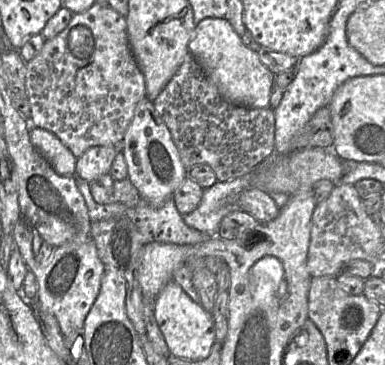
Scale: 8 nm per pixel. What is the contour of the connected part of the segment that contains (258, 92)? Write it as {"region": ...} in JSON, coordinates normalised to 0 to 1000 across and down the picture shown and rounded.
{"region":[[[532,49],[514,63],[491,118],[491,140],[584,274],[649,296],[701,290],[714,203],[678,170],[670,142],[629,115],[629,101],[590,49]]]}

